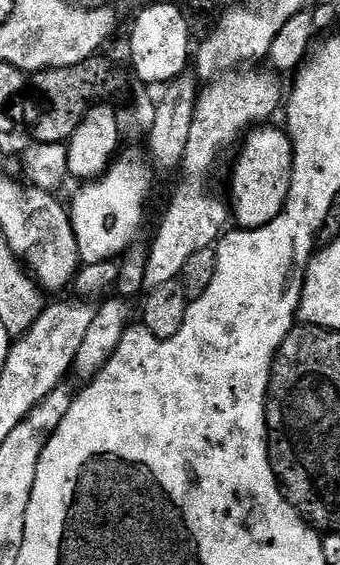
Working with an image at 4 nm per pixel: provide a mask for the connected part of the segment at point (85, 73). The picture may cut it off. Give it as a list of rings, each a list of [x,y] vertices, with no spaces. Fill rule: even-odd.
[[[102,55],[89,57],[84,63],[72,67],[56,67],[33,74],[32,85],[38,88],[40,96],[46,100],[50,110],[38,121],[34,129],[33,140],[43,147],[49,145],[65,146],[71,135],[80,127],[86,113],[95,105],[105,102],[109,93],[118,93],[125,87],[126,81],[118,73],[110,73],[110,65]]]

